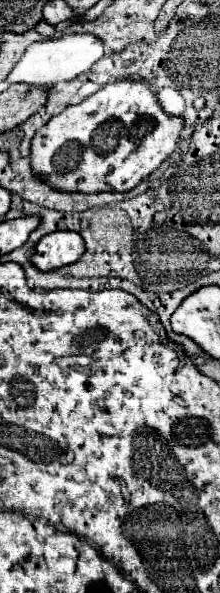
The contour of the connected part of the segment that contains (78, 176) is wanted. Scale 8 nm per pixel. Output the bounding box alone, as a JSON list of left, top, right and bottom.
[30,80,184,192]

